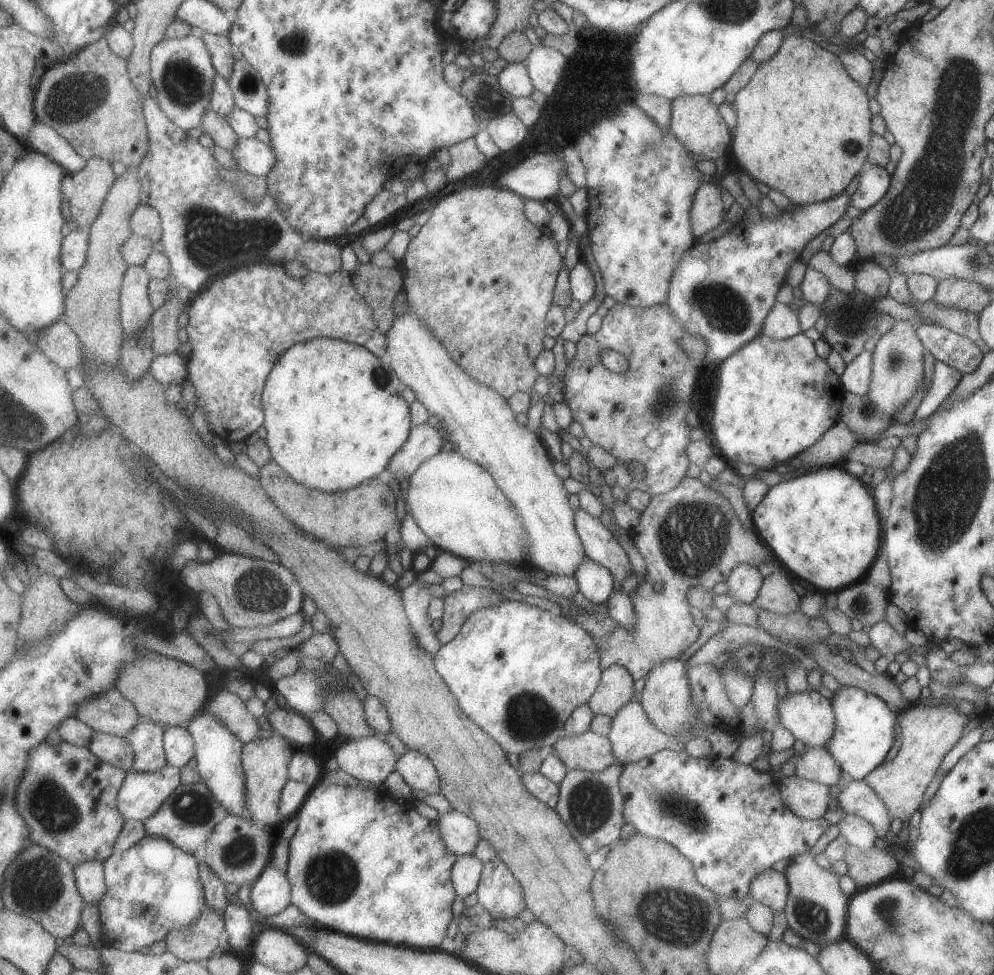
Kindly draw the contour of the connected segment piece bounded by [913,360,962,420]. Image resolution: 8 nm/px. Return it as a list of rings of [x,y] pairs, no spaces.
[[[935,360],[932,385],[913,412],[913,418],[922,420],[929,416],[955,388],[961,377],[961,372],[955,368]]]

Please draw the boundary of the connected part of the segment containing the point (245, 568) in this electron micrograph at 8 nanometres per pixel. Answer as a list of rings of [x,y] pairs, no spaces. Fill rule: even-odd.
[[[227,552],[209,563],[189,562],[183,570],[183,581],[193,591],[211,593],[223,617],[233,627],[271,626],[301,612],[305,591],[299,580],[281,562],[269,562],[245,554]]]

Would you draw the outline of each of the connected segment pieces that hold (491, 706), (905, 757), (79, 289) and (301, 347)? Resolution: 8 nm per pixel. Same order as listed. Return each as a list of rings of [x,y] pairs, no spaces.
[[[516,600],[475,610],[458,637],[442,645],[435,660],[463,712],[491,734],[509,755],[535,749],[550,751],[565,735],[571,714],[591,700],[603,669],[598,640],[585,627],[553,610],[545,611]]]
[[[956,701],[945,702],[939,707],[912,703],[898,719],[901,744],[895,757],[875,766],[869,774],[863,776],[862,781],[881,799],[890,820],[898,818],[905,822],[911,818],[913,812],[921,806],[923,792],[935,776],[940,760],[959,740],[963,726],[972,716],[957,712],[955,705]]]
[[[129,166],[127,172],[117,178],[111,192],[107,195],[99,218],[88,228],[90,232],[90,249],[85,266],[78,271],[76,284],[66,293],[65,321],[77,332],[82,340],[84,360],[95,360],[97,364],[117,366],[122,359],[124,328],[121,318],[122,300],[121,289],[124,276],[130,264],[122,253],[123,245],[133,235],[132,216],[142,204],[141,180],[139,180],[139,166]]]
[[[327,337],[315,338],[307,342],[295,344],[295,346],[292,346],[282,354],[276,362],[274,369],[269,373],[263,395],[263,402],[267,413],[269,446],[271,446],[271,452],[273,452],[272,460],[279,462],[279,466],[282,466],[283,470],[286,470],[287,474],[295,482],[329,493],[355,489],[359,485],[362,485],[363,482],[369,481],[370,478],[386,475],[387,468],[391,464],[391,458],[409,440],[413,426],[410,402],[407,402],[407,399],[403,396],[403,391],[406,387],[406,384],[401,382],[399,375],[391,366],[390,357],[381,358],[379,355],[373,354],[366,346]]]

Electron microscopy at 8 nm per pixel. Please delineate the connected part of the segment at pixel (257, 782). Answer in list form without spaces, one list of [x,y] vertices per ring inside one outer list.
[[[276,731],[267,738],[256,739],[244,745],[242,762],[247,776],[247,798],[250,799],[247,806],[250,807],[251,818],[267,828],[275,828],[275,824],[283,825],[286,819],[281,814],[280,802],[283,789],[291,779],[290,764],[296,750],[289,738]]]

